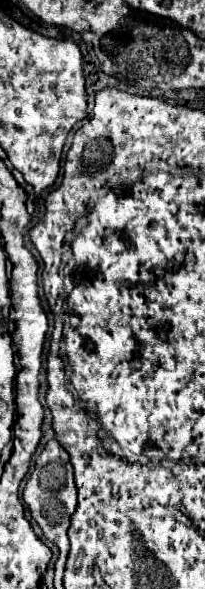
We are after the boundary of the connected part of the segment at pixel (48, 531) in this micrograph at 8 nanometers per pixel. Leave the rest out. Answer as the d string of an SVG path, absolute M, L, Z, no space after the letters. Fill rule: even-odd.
M50 439L34 463L34 471L32 471L32 475L24 487L22 497L30 509L30 515L40 525L44 537L58 547L58 551L60 551L58 557L62 557L62 561L66 561L66 555L70 549L66 531L70 525L70 517L78 505L76 495L78 493L76 493L76 485L74 485L74 471L70 465L70 457L56 439Z

